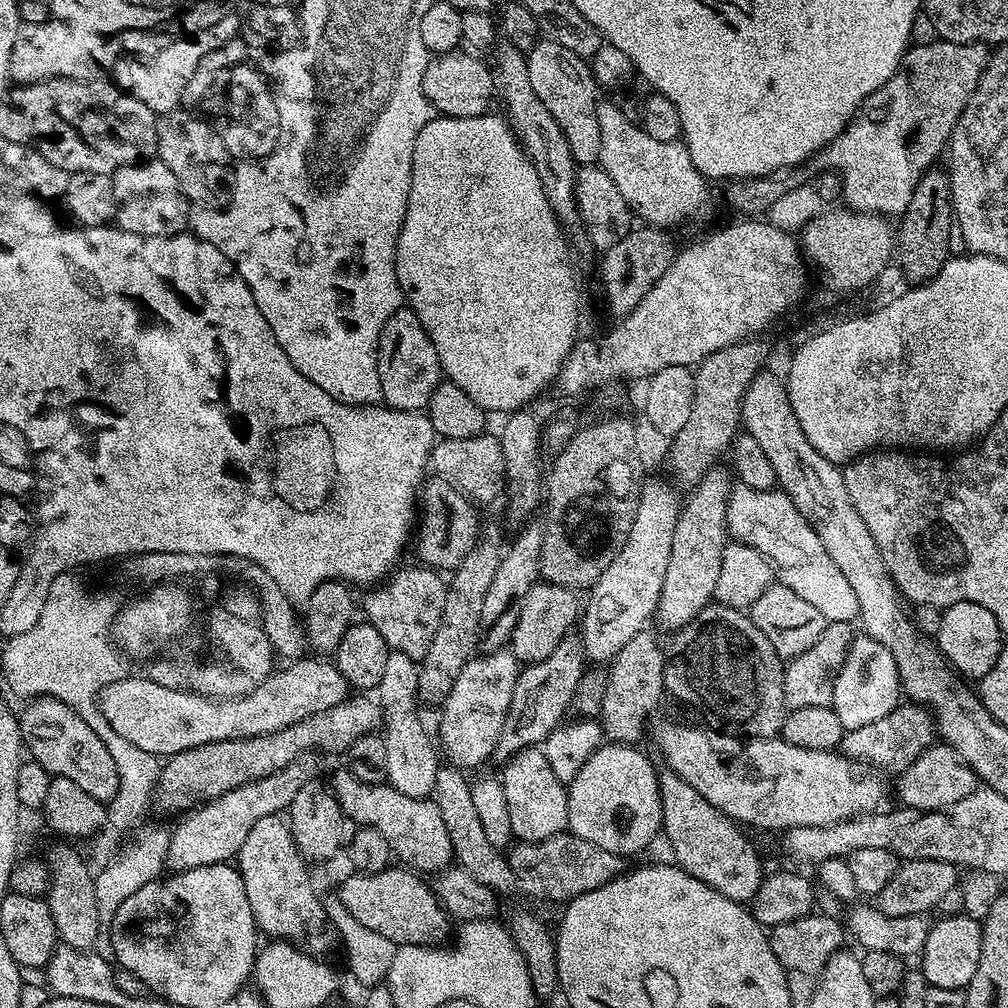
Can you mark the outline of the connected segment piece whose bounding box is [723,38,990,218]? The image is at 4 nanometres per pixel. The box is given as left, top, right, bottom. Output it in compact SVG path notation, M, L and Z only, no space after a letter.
M939 38L933 44L909 47L900 59L899 70L862 101L848 125L810 163L779 168L769 176L729 180L723 185L725 202L741 217L759 217L786 190L815 181L814 166L844 172L843 203L853 212L872 212L885 218L903 216L921 175L937 163L939 156L941 159L951 141L954 126L978 86L989 55L989 49L981 43L959 44Z

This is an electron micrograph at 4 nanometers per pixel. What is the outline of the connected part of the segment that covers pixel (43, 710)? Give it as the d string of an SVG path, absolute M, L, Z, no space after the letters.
M38 696L29 699L19 713L20 738L33 761L41 764L51 776L70 778L81 790L86 790L90 798L107 802L118 791L118 773L114 761L110 758L104 742L62 701L50 696Z

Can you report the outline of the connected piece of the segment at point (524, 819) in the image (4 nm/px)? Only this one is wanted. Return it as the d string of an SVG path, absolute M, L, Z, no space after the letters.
M539 747L523 748L517 756L503 765L502 783L506 794L506 807L510 810L512 835L525 844L554 838L568 826L568 790L550 771L550 762Z

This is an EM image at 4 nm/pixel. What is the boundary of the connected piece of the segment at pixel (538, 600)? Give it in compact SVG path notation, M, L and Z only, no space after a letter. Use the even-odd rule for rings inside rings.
M537 582L530 594L526 594L510 641L510 651L521 665L537 664L550 658L560 643L569 639L571 632L568 631L577 627L582 616L582 604L576 601L576 596L571 588L547 582Z

